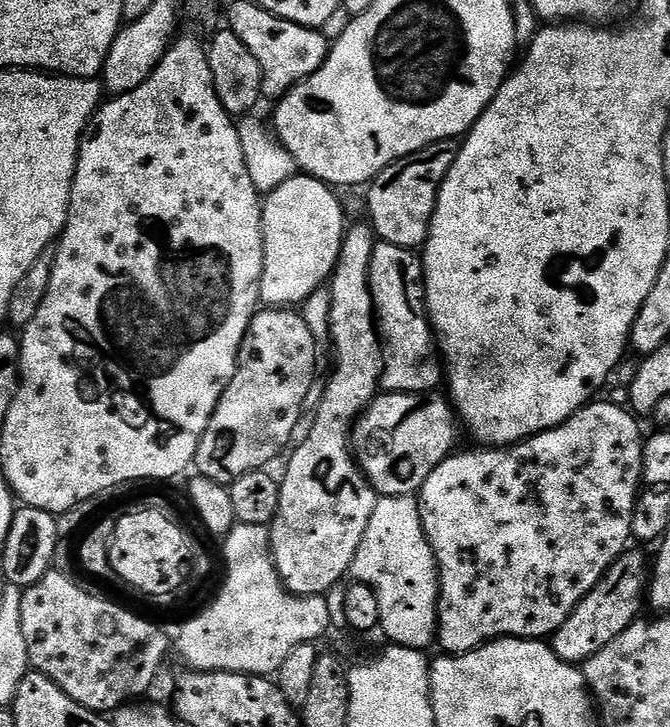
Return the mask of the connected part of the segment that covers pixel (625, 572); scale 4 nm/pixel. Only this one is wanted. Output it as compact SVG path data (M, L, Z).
M625 550L609 566L604 577L596 584L596 588L590 590L590 594L586 594L586 598L582 598L582 602L572 611L570 618L566 618L566 622L562 622L562 626L552 633L550 637L552 649L554 654L558 654L558 658L562 658L562 662L577 666L583 665L585 660L598 654L598 650L602 650L602 646L606 646L606 642L614 642L614 638L618 638L618 634L622 634L636 623L641 615L640 607L645 607L646 604L646 593L650 583L650 564L649 561L644 561L642 553L632 551Z

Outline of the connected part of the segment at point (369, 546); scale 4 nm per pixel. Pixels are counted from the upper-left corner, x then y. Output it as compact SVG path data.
M415 495L380 496L377 499L374 514L370 514L370 523L366 526L366 534L362 534L358 554L354 554L350 576L355 583L370 586L370 590L378 594L379 631L384 632L388 642L421 650L428 650L434 644L440 617L440 571L434 550L426 538L426 530L422 530L420 501Z

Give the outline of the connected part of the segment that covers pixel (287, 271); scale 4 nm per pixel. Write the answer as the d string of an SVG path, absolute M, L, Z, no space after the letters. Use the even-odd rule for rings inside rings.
M297 174L290 182L282 182L278 190L267 193L264 209L264 265L260 279L260 299L274 308L300 306L315 291L325 287L326 281L336 269L340 247L344 245L344 208L329 185L307 174Z

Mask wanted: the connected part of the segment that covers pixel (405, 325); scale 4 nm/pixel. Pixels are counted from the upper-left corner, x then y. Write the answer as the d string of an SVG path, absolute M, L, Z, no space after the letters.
M377 243L370 258L368 285L376 326L380 333L380 350L384 356L380 388L384 392L431 393L442 384L442 368L432 357L434 333L424 302L424 266L411 248Z

